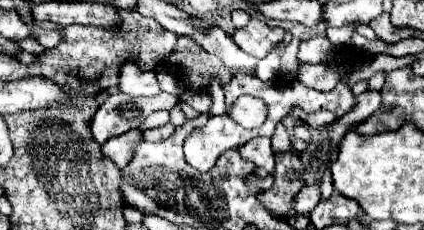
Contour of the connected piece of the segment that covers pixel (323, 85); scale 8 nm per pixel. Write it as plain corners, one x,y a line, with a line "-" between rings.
302,65
298,79
312,89
330,91
340,81
340,75
334,67
328,67
328,65

